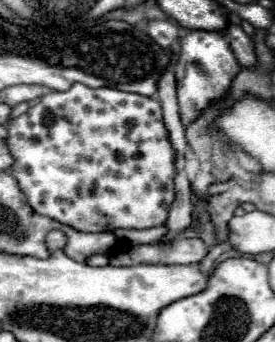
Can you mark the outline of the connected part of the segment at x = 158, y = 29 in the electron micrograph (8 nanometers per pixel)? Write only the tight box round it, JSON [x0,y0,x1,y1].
[147,21,179,53]

